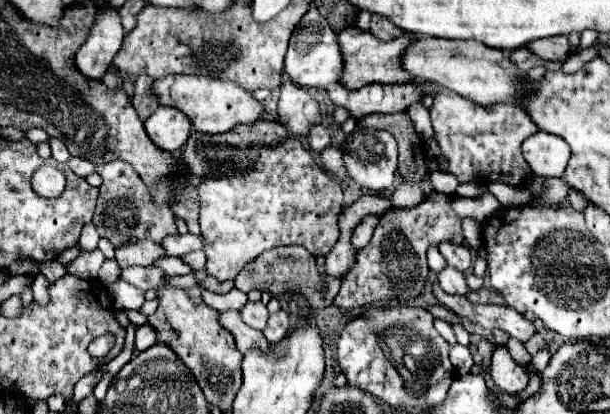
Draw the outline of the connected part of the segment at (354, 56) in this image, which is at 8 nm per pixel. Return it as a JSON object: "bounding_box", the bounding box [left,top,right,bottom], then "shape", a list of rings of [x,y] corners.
{"bounding_box":[339,27,417,89],"shape":[[[359,27],[343,29],[339,33],[339,45],[341,45],[343,61],[345,61],[345,69],[341,77],[343,85],[347,85],[349,89],[359,89],[361,85],[369,85],[369,83],[409,83],[413,81],[415,77],[407,73],[401,65],[401,53],[405,51],[407,45],[411,45],[413,39],[417,39],[413,33],[403,33],[401,37],[393,41],[379,41],[373,33],[363,31]]]}

